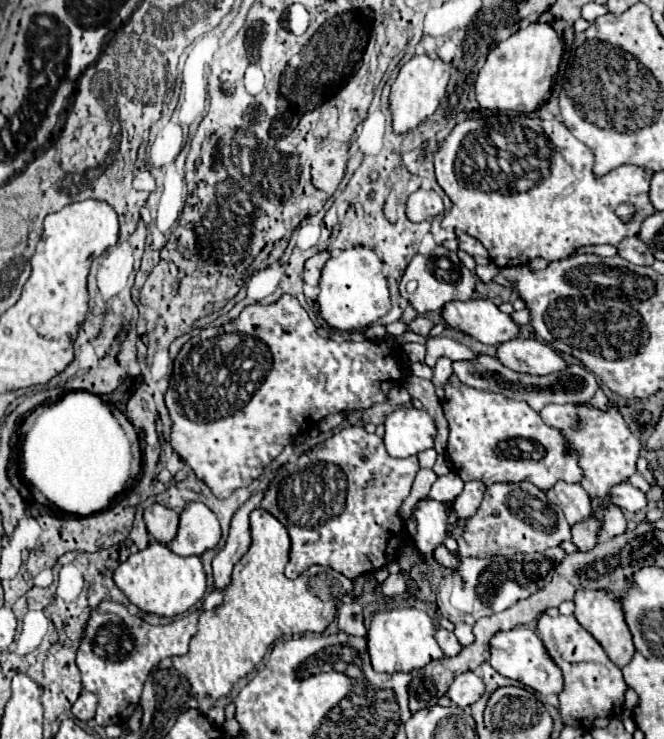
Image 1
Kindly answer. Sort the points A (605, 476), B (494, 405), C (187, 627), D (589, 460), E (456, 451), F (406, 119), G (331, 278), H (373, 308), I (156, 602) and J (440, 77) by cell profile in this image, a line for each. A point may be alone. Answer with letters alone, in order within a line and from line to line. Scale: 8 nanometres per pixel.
A D
B E
C
F J
G H
I

